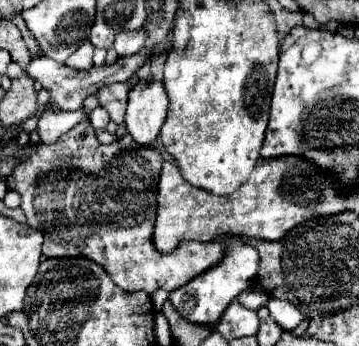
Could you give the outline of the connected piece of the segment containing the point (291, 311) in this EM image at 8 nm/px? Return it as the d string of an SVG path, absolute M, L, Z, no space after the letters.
M271 298L269 300L269 312L271 312L271 318L283 328L283 330L293 330L301 324L303 316L301 312L287 300L277 300L277 298Z

